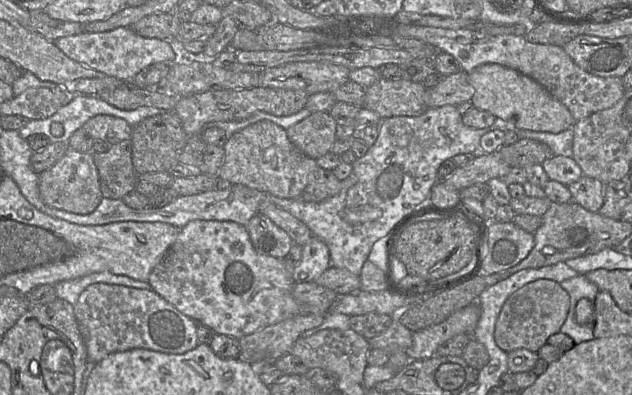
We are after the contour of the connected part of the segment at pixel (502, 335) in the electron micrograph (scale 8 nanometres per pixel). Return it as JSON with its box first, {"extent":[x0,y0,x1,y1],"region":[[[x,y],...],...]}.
{"extent":[495,279,569,352],"region":[[[538,279],[527,283],[504,302],[495,324],[495,342],[505,352],[522,348],[537,352],[551,335],[560,331],[569,308],[569,295],[558,282]]]}

